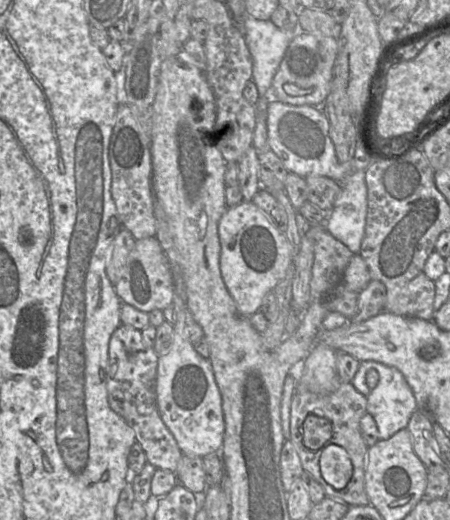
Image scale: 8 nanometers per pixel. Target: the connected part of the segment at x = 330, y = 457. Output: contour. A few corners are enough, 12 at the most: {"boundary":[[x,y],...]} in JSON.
{"boundary":[[341,446],[324,447],[322,477],[335,490],[352,477],[350,457]]}

